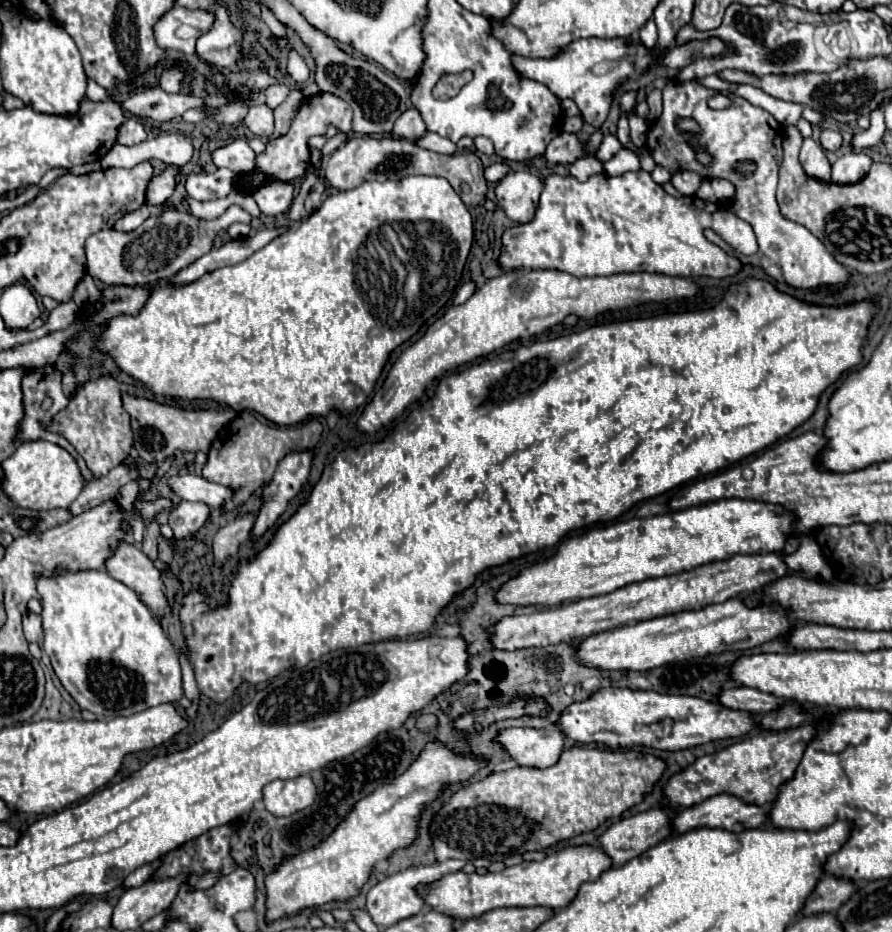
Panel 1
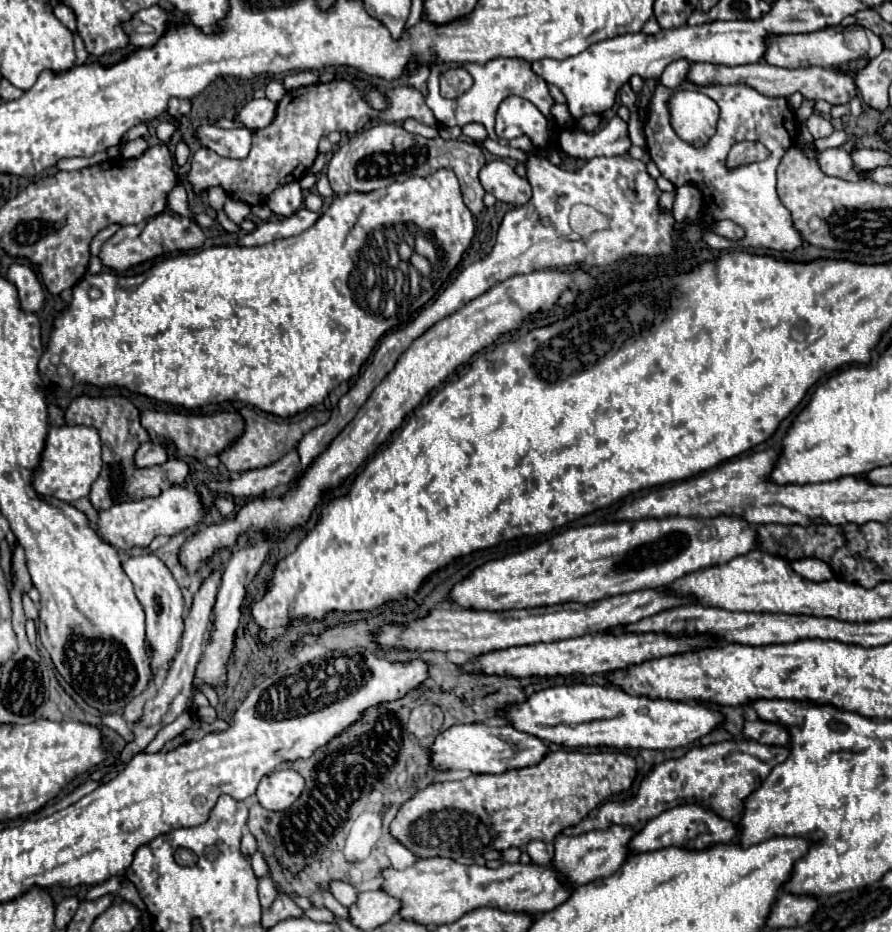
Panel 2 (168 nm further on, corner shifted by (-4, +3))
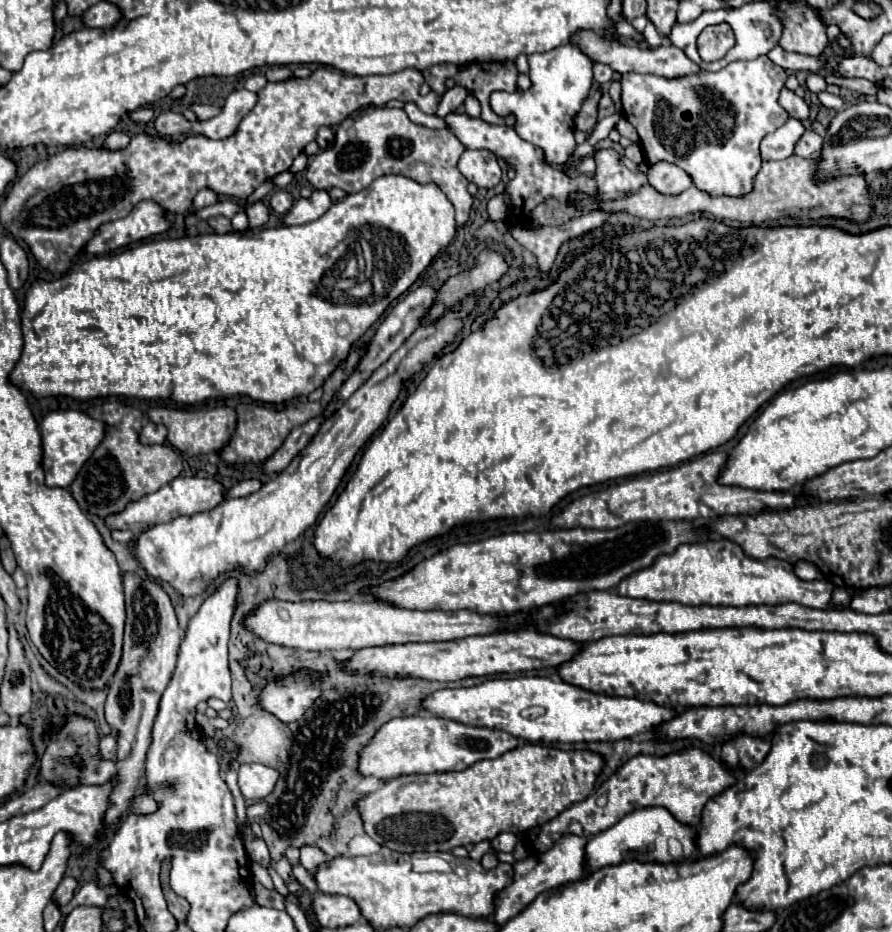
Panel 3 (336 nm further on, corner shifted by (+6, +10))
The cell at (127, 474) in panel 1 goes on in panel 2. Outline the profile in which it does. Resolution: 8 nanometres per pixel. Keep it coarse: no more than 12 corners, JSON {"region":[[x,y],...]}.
{"region":[[146,441],[136,451],[138,467],[168,459],[166,443]]}

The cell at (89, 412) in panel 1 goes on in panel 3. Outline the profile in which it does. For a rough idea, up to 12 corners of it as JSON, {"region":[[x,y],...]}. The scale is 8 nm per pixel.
{"region":[[90,406],[106,436],[70,486],[100,518],[182,472],[166,444],[138,442],[140,410]]}

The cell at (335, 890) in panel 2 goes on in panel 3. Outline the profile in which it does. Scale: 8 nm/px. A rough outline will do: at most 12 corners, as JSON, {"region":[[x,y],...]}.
{"region":[[302,846],[300,862],[312,874],[328,856],[320,848]]}

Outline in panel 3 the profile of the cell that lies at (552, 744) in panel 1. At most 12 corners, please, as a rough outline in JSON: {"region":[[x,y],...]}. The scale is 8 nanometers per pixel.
{"region":[[421,713],[384,724],[364,776],[462,772],[518,746]]}

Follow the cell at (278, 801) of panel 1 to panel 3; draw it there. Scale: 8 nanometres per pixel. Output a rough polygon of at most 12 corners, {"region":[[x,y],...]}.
{"region":[[264,764],[238,770],[244,798],[260,802],[276,788],[280,772]]}

